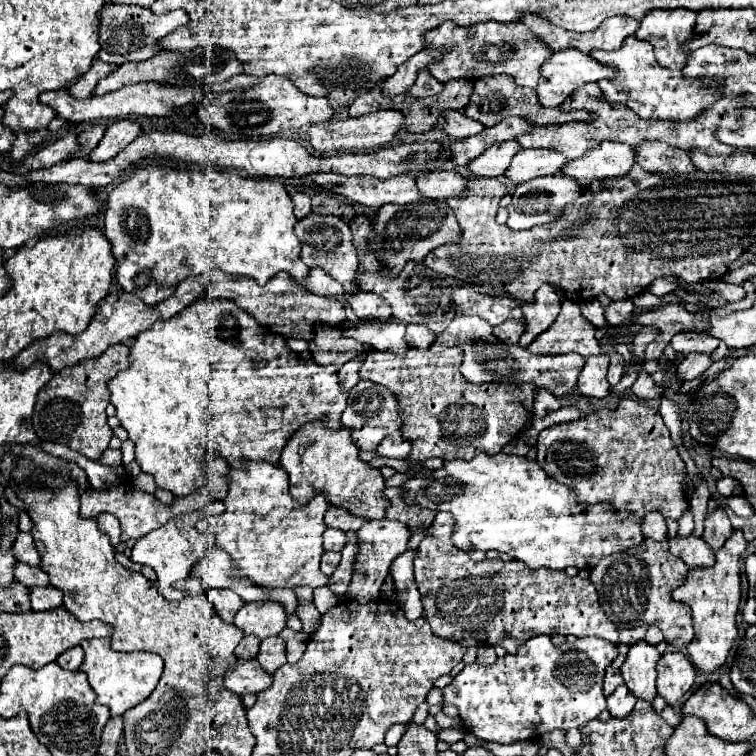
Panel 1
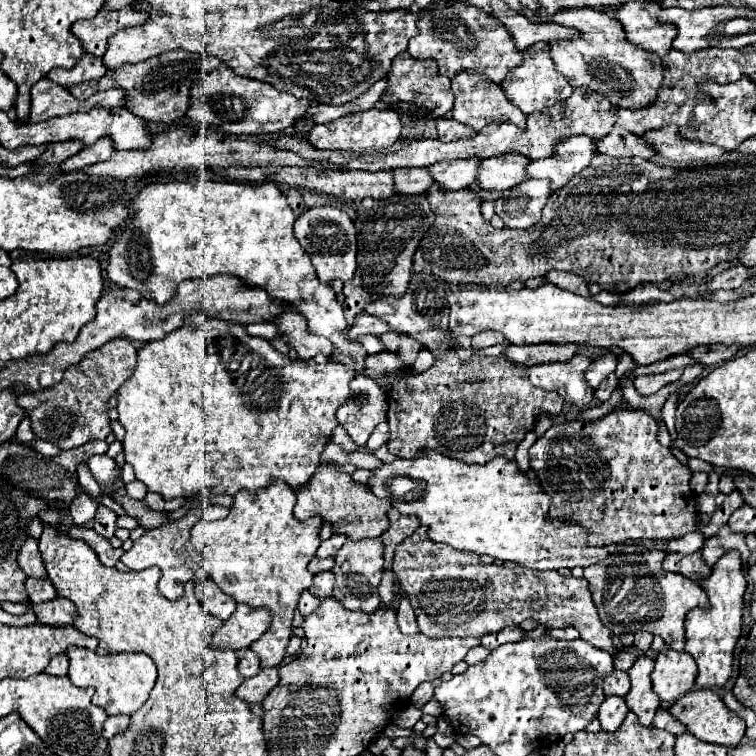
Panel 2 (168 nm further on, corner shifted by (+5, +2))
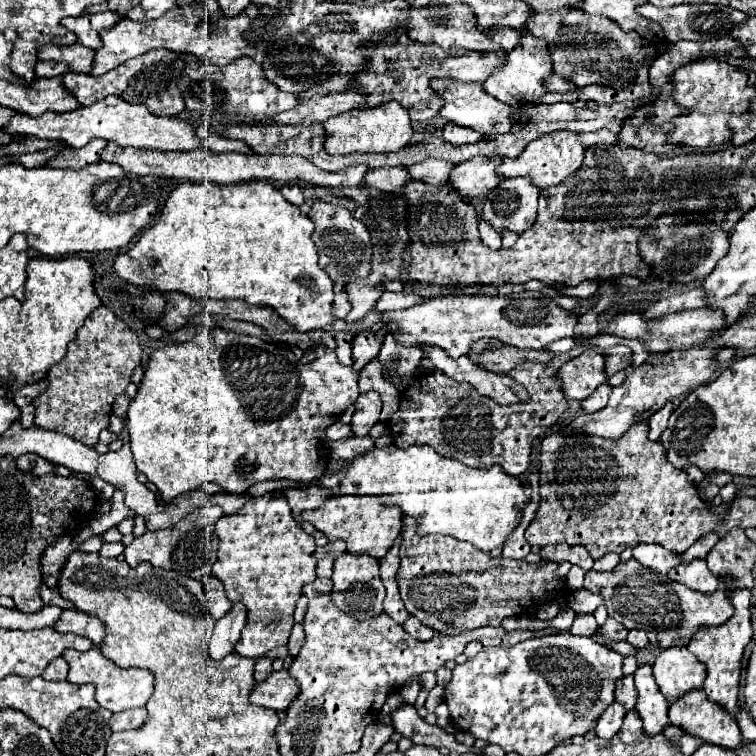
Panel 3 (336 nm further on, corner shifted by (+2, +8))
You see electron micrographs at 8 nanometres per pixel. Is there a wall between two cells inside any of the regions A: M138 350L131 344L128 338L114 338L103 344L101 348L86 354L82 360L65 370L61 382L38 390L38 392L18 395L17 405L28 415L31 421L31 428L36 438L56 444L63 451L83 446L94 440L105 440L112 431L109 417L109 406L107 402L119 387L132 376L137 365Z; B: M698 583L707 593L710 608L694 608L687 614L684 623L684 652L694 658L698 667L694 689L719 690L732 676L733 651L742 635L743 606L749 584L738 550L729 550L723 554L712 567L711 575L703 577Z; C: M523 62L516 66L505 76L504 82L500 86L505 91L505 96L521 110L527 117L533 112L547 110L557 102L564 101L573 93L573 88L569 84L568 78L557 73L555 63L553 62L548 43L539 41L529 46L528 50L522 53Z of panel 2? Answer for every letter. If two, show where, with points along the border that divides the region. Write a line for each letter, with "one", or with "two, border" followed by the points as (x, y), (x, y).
A: one
B: one
C: one

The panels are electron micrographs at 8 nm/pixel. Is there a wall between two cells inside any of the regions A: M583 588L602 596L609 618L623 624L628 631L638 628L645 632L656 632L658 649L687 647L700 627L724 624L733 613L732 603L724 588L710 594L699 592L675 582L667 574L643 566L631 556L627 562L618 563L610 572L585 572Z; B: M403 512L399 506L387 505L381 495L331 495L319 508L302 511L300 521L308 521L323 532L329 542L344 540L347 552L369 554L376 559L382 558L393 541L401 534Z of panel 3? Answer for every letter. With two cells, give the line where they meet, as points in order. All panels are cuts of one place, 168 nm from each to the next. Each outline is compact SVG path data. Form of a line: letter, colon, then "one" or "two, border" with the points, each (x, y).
A: one
B: one

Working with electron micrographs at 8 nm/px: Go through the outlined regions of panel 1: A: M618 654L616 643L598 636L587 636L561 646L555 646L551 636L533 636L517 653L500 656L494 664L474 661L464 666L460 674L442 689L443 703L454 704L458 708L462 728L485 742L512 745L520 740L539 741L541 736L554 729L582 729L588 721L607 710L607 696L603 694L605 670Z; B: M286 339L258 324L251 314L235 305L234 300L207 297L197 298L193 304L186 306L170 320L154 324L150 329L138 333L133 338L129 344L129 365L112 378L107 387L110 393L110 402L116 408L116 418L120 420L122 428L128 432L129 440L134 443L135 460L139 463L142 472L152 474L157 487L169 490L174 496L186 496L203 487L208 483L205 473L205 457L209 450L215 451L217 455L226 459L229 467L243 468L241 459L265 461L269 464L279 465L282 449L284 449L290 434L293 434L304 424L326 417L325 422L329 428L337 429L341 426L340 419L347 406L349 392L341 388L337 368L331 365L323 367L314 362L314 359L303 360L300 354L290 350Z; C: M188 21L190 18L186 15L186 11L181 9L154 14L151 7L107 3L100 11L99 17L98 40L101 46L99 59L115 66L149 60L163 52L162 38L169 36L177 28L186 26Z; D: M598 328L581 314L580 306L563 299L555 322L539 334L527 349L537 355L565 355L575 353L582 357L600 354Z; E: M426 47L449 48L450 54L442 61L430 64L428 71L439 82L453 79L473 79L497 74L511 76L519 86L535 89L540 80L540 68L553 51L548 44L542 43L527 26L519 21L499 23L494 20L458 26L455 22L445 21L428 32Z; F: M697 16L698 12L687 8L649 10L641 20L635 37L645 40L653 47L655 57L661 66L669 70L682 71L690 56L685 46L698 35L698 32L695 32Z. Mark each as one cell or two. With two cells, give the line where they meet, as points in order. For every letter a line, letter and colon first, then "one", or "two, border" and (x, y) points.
A: one
B: one
C: one
D: one
E: one
F: one

